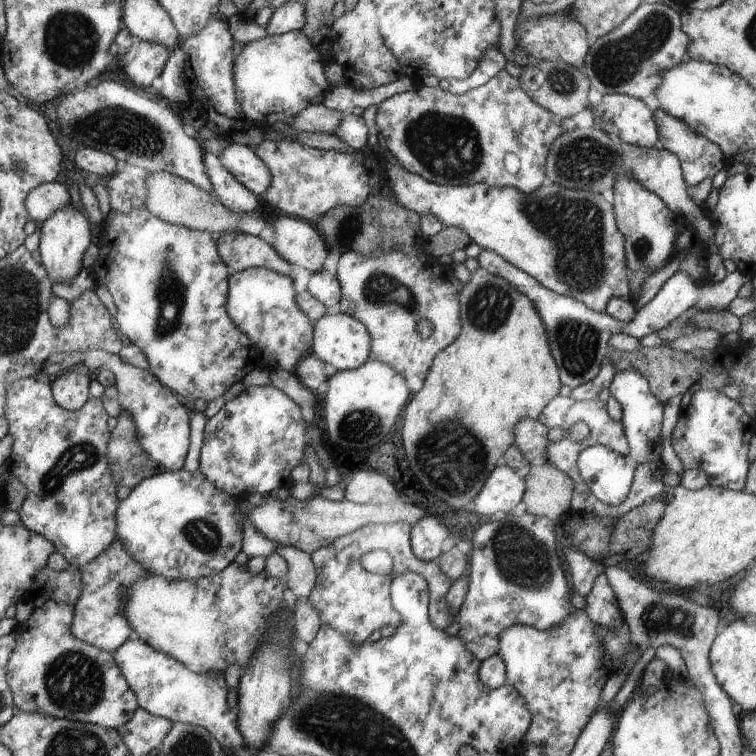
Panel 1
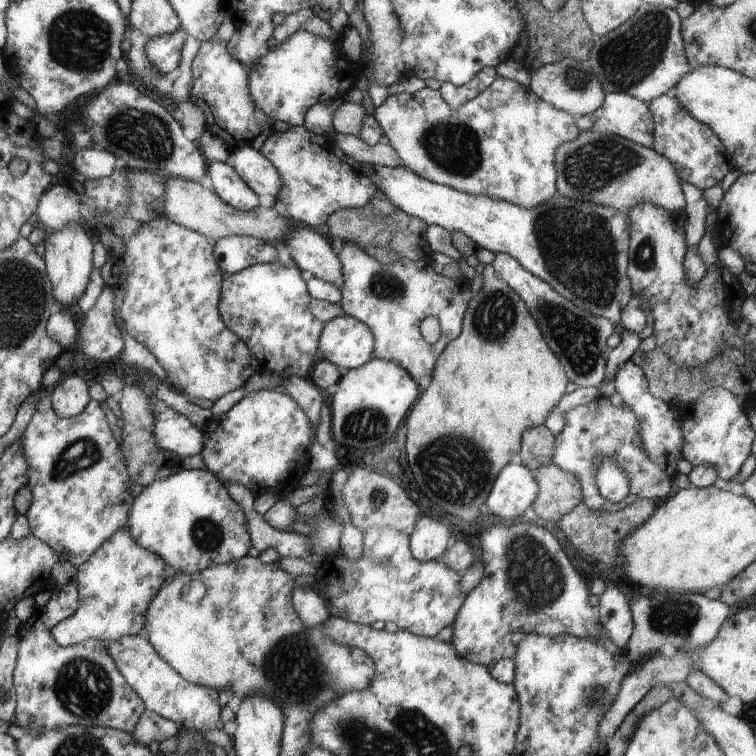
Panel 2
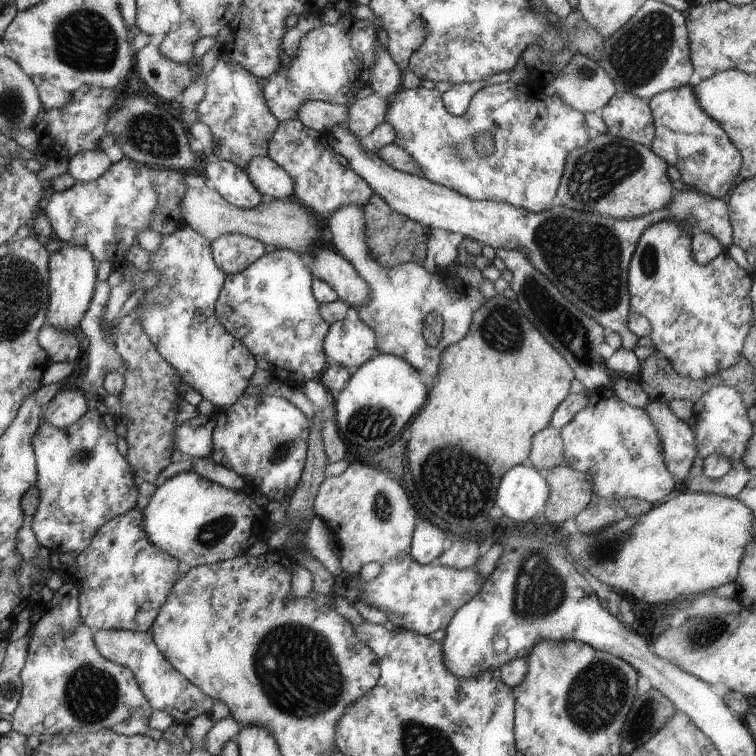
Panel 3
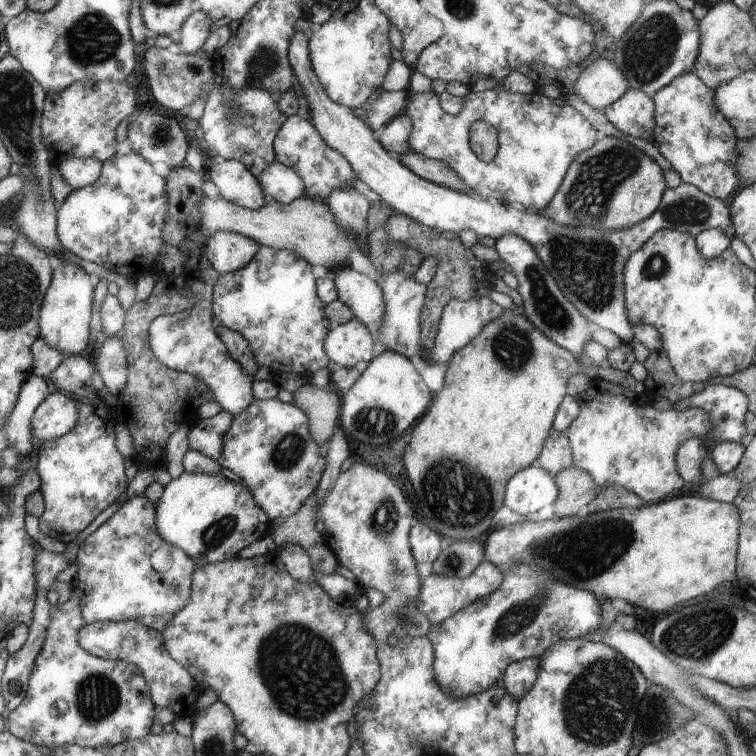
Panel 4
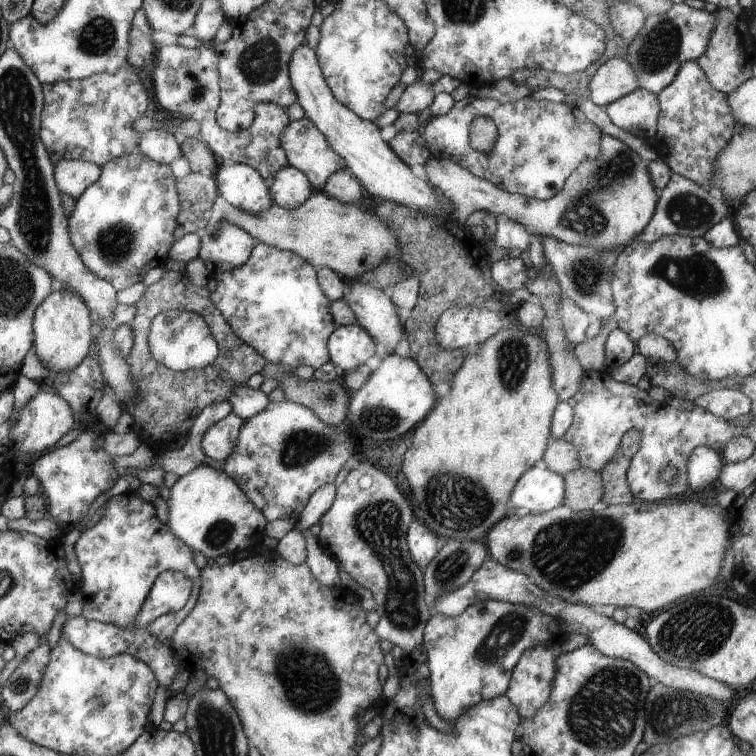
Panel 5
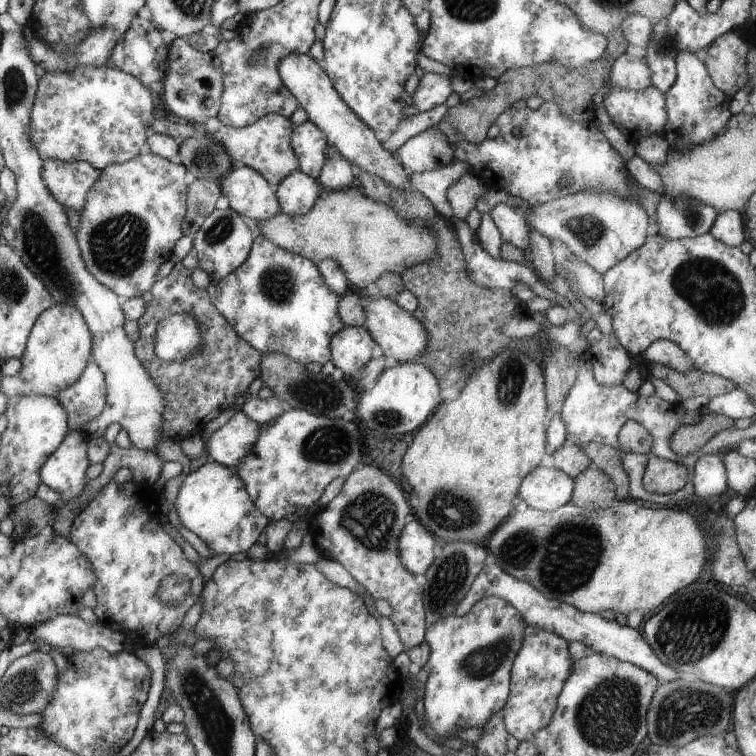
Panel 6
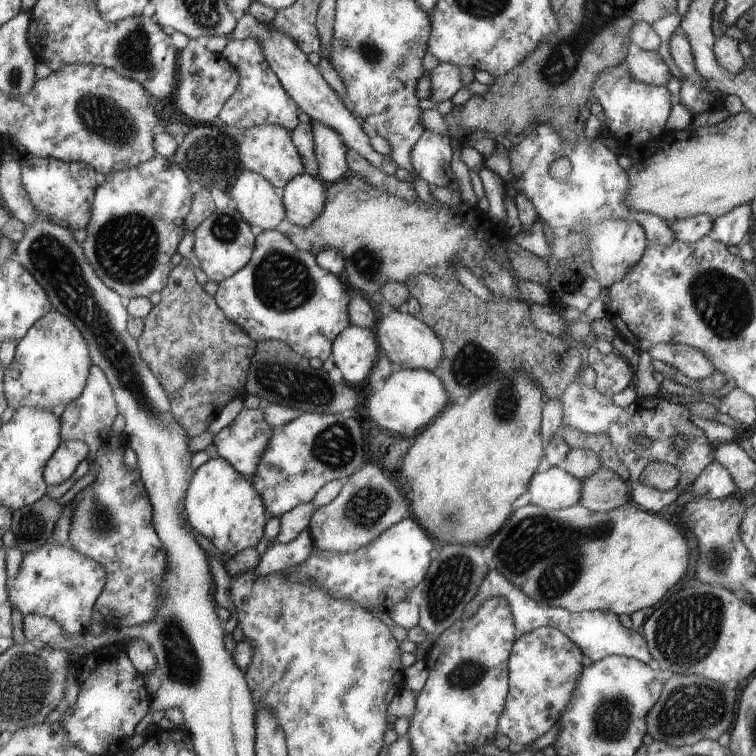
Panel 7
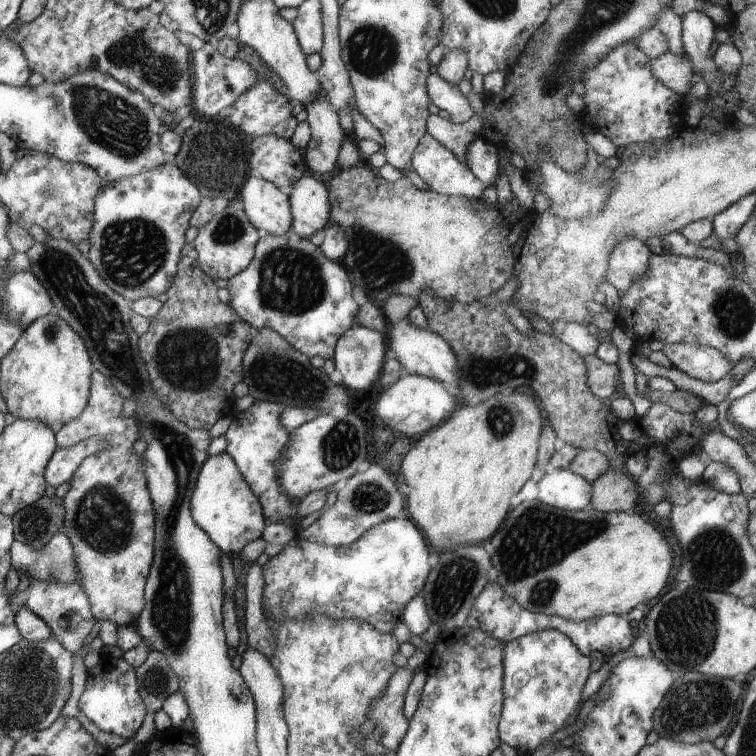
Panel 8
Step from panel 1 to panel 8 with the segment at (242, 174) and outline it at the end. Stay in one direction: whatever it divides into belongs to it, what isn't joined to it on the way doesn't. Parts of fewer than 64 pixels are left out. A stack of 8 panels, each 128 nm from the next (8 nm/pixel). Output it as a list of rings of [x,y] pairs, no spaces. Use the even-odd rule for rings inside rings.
[[[306,173],[294,184],[290,204],[294,214],[292,231],[298,236],[308,239],[319,230],[325,230],[330,222],[328,189],[311,173]]]

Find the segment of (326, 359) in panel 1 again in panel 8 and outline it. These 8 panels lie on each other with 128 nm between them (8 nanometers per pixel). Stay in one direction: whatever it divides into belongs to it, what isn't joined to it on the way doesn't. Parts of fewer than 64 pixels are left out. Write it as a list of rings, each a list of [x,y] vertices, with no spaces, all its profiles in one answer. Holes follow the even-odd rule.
[[[362,325],[346,331],[333,355],[335,368],[342,373],[341,385],[350,390],[368,390],[384,366],[384,352],[384,334]]]

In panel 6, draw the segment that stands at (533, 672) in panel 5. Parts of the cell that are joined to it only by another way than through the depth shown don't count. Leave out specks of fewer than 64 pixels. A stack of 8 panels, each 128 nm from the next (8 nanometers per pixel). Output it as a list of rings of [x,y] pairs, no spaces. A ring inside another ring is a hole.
[[[543,629],[530,630],[511,666],[510,692],[502,708],[504,726],[508,734],[519,742],[533,741],[534,734],[546,728],[556,714],[558,695],[573,671],[568,642],[557,633]]]

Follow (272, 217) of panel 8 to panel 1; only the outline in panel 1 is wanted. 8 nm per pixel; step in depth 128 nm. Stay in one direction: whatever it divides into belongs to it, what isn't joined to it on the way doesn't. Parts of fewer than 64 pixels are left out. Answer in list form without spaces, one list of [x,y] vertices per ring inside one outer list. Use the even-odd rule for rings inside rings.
[[[224,166],[210,167],[209,176],[217,200],[220,200],[226,208],[242,215],[257,212],[260,202],[256,195],[246,186],[242,186]]]

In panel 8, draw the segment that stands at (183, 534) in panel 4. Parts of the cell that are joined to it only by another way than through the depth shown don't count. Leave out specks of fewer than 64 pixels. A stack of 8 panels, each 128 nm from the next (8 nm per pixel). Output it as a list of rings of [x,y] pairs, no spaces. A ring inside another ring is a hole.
[[[228,452],[209,456],[202,464],[190,498],[190,512],[197,524],[209,533],[218,548],[229,556],[239,554],[244,546],[258,540],[262,528],[266,526],[258,497],[248,486],[244,474]]]

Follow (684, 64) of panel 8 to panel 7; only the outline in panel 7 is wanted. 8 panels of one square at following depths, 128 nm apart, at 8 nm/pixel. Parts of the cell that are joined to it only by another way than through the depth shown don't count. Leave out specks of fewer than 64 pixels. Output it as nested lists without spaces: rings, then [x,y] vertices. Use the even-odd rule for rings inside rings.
[[[630,42],[629,52],[621,62],[621,66],[630,72],[630,76],[634,76],[634,80],[652,86],[665,86],[672,76],[658,51],[642,50],[634,42]]]

